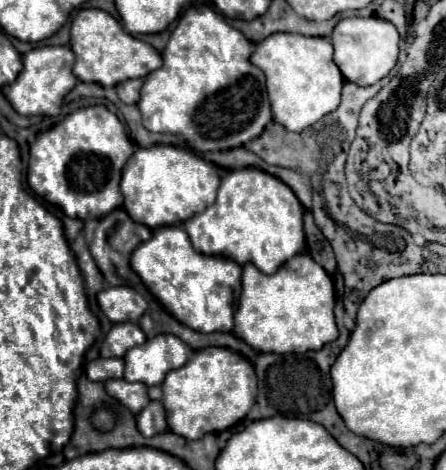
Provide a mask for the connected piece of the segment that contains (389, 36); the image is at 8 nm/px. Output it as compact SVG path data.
M379 17L341 19L333 29L331 43L335 47L333 61L339 67L339 71L343 73L343 77L351 83L359 83L361 87L381 81L397 63L397 53L399 53L397 27Z

